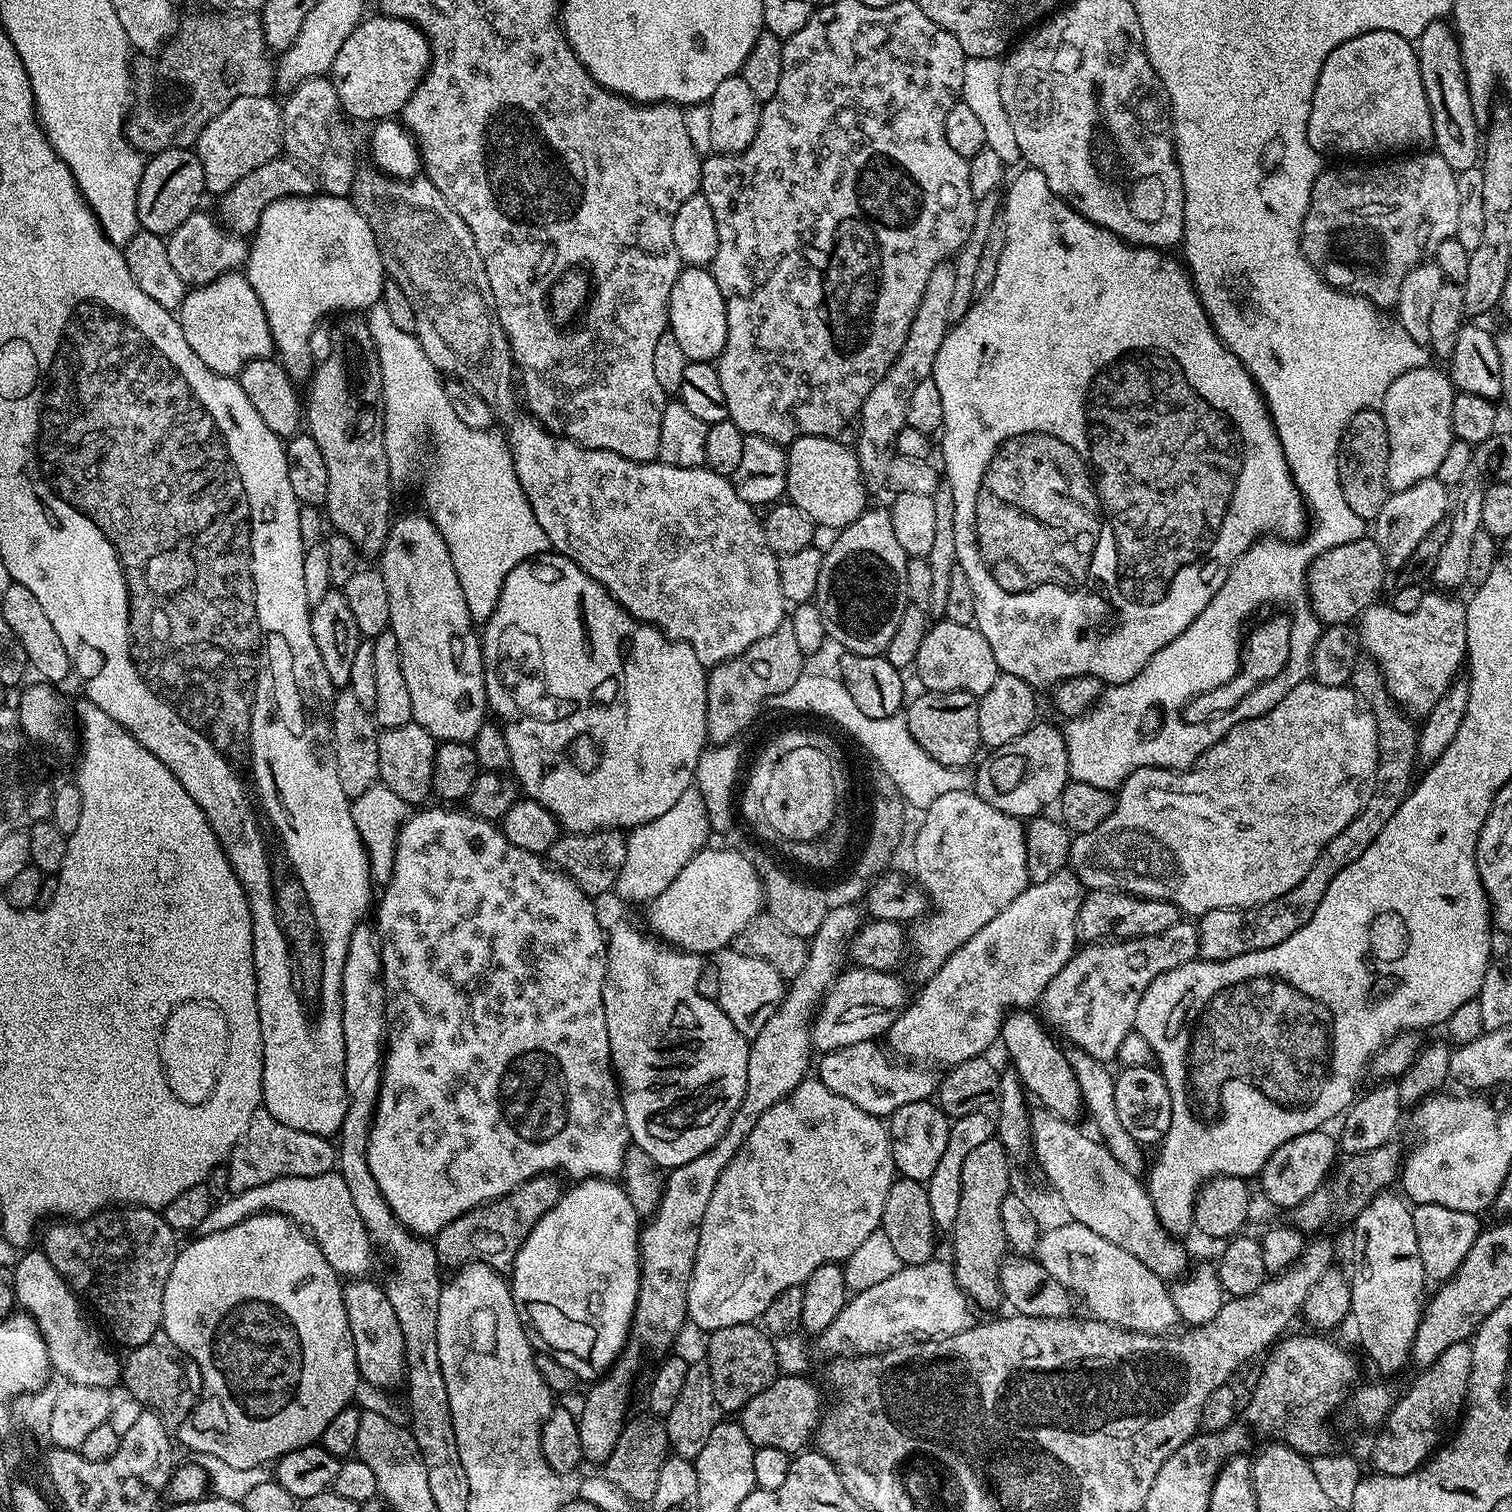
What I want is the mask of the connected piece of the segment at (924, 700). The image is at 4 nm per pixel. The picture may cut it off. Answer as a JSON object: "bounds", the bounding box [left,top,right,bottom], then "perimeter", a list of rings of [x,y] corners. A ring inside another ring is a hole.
{"bounds":[906,690,981,768],"perimeter":[[[927,690],[919,693],[907,701],[906,719],[908,729],[930,754],[942,766],[947,768],[964,768],[972,759],[977,759],[976,751],[981,751],[980,735],[978,734],[978,706],[979,699],[970,695],[969,692],[929,692]],[[976,756],[976,757],[975,757]]]}

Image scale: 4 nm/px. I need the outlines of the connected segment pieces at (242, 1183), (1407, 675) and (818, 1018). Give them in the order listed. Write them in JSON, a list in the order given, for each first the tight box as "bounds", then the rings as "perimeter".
[{"bounds":[226,1106,338,1194],"perimeter":[[[262,1106],[250,1118],[250,1126],[246,1126],[242,1138],[232,1147],[232,1154],[226,1161],[226,1169],[228,1168],[229,1176],[229,1189],[227,1191],[235,1194],[242,1190],[250,1190],[254,1186],[262,1186],[274,1178],[282,1178],[283,1176],[314,1178],[318,1174],[326,1174],[333,1171],[337,1164],[338,1148],[329,1137],[310,1134],[302,1130],[294,1130],[294,1126],[286,1126],[282,1122],[278,1122],[278,1118],[274,1118]]]},{"bounds":[1358,590,1468,718],"perimeter":[[[1444,590],[1425,591],[1418,610],[1410,610],[1410,614],[1402,614],[1394,610],[1387,603],[1377,602],[1371,608],[1358,617],[1360,632],[1358,631],[1358,644],[1364,648],[1369,657],[1376,661],[1381,674],[1384,675],[1384,684],[1388,687],[1388,693],[1392,701],[1400,705],[1401,709],[1409,717],[1423,718],[1427,716],[1434,706],[1438,706],[1438,700],[1442,694],[1457,679],[1462,663],[1465,661],[1468,647],[1466,646],[1466,604],[1462,599],[1455,600],[1455,595]]]},{"bounds":[810,967,905,1054],"perimeter":[[[849,967],[828,985],[828,992],[816,1010],[810,1029],[813,1049],[823,1054],[883,1037],[905,1007],[904,984],[896,974]]]}]

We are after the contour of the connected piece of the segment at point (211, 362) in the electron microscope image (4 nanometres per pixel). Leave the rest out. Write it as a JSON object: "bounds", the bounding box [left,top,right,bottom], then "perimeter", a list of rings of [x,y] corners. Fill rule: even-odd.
{"bounds":[178,270,273,377],"perimeter":[[[229,270],[209,284],[198,284],[185,291],[178,319],[186,342],[190,342],[190,350],[220,376],[235,377],[246,362],[273,355],[272,335],[262,302],[243,271]]]}

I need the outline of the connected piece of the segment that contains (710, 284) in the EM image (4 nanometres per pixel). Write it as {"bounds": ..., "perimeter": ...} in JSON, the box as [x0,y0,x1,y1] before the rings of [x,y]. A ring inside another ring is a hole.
{"bounds":[668,266,726,361],"perimeter":[[[688,266],[681,271],[678,282],[674,282],[668,299],[668,328],[678,338],[682,354],[688,361],[715,361],[726,346],[726,306],[718,282],[714,282],[711,271],[704,266]]]}

